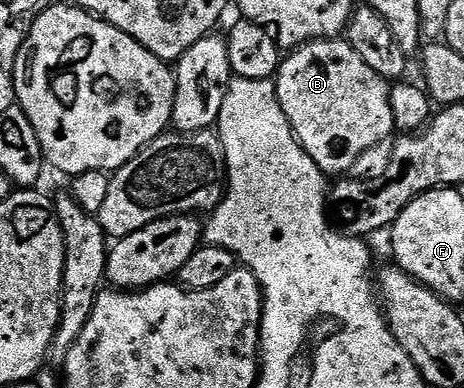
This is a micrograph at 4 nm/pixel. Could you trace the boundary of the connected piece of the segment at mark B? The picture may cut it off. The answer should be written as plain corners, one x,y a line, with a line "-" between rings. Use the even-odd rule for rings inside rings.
349,39
311,40
310,43
293,49
287,56
290,57
281,61
276,77
278,101
292,126
294,137
302,143
302,148
312,158
312,162
316,162
322,173
349,173
346,171
365,152
372,151
377,144
382,144
390,135
395,135
390,105
391,85
360,58

